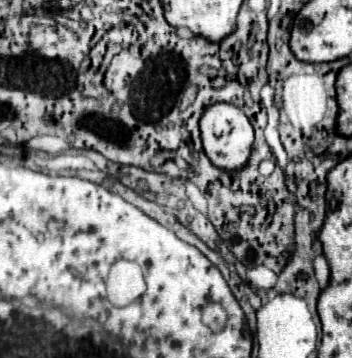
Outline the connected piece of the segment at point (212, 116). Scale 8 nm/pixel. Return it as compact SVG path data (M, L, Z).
M212 104L204 110L200 120L200 132L202 132L202 144L204 152L210 158L210 162L222 170L238 170L244 168L250 160L252 142L254 142L254 128L248 120L248 116L234 104Z

